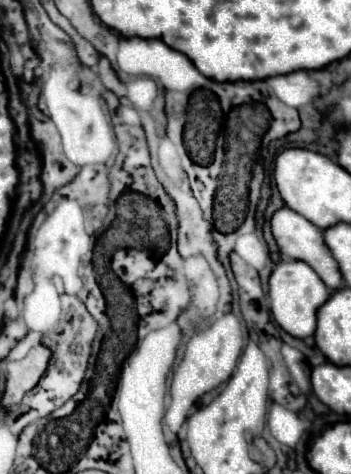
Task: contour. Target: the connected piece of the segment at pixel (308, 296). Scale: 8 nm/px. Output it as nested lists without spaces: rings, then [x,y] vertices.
[[[280,260],[268,280],[268,298],[274,320],[296,338],[308,338],[314,334],[314,310],[330,298],[330,290],[320,280],[320,276],[300,260]]]

